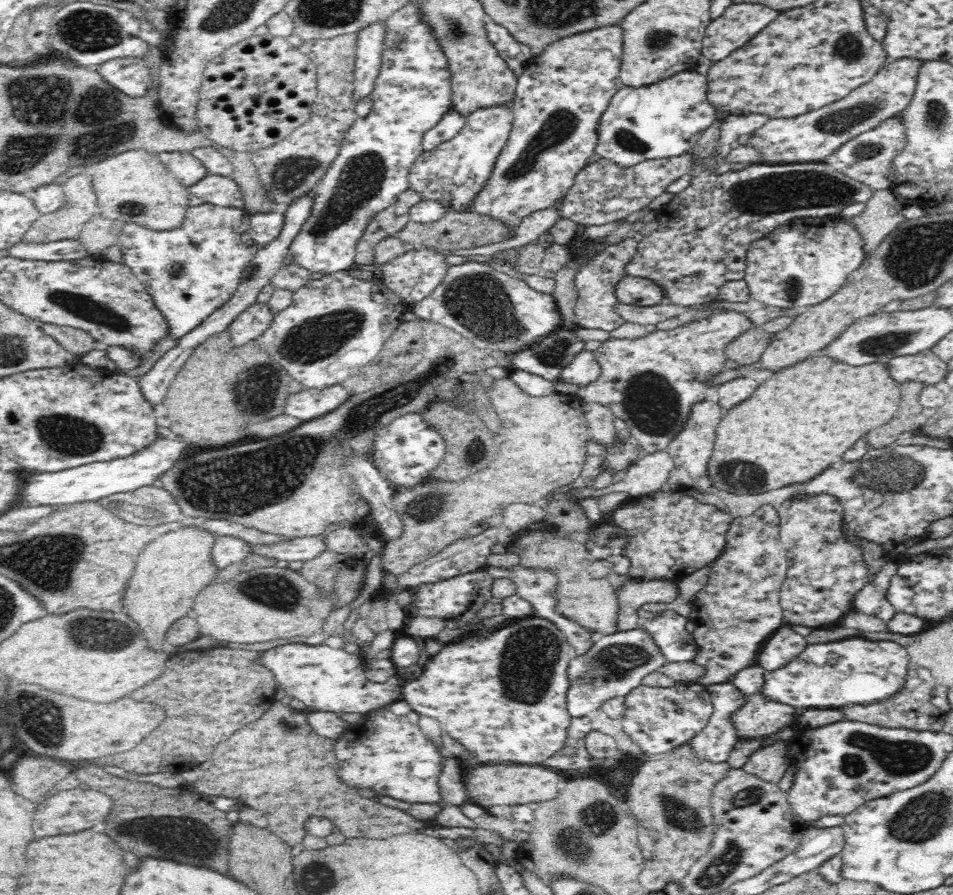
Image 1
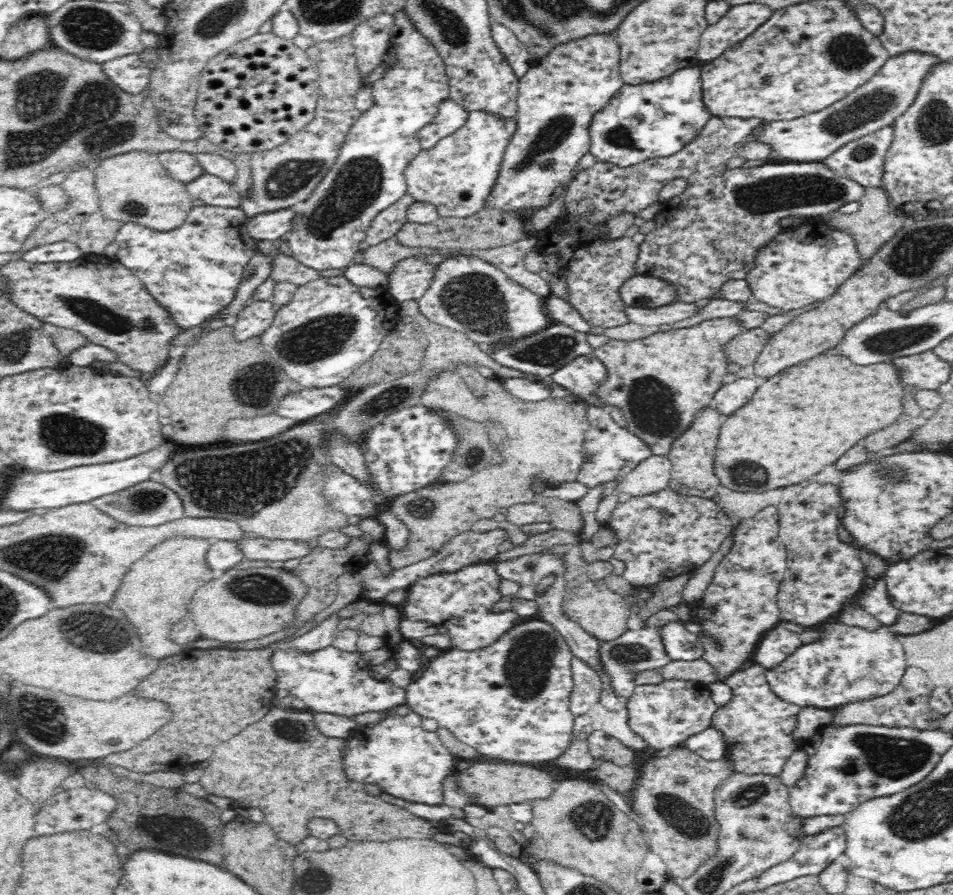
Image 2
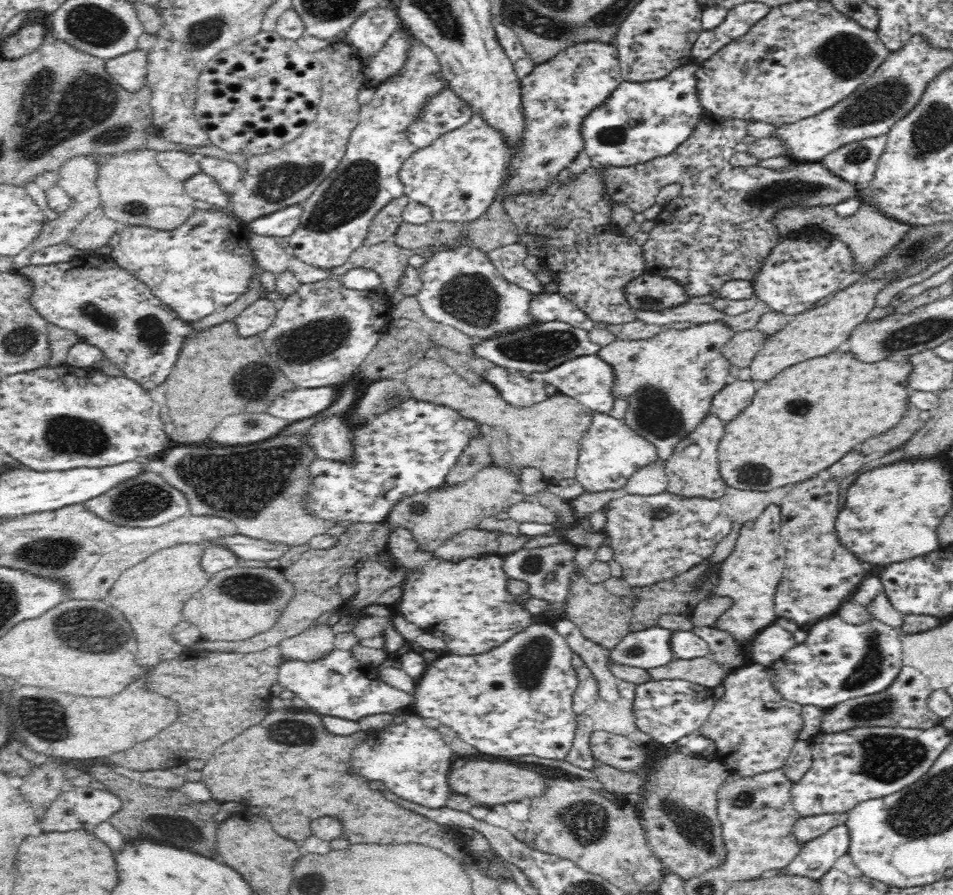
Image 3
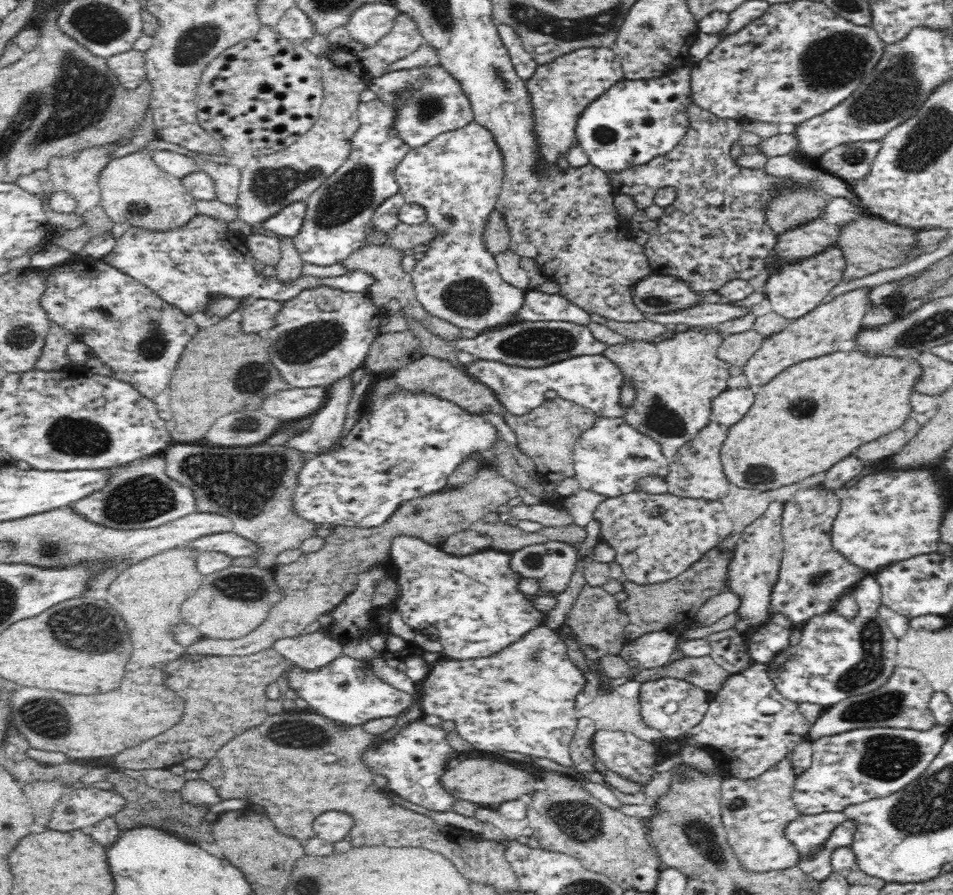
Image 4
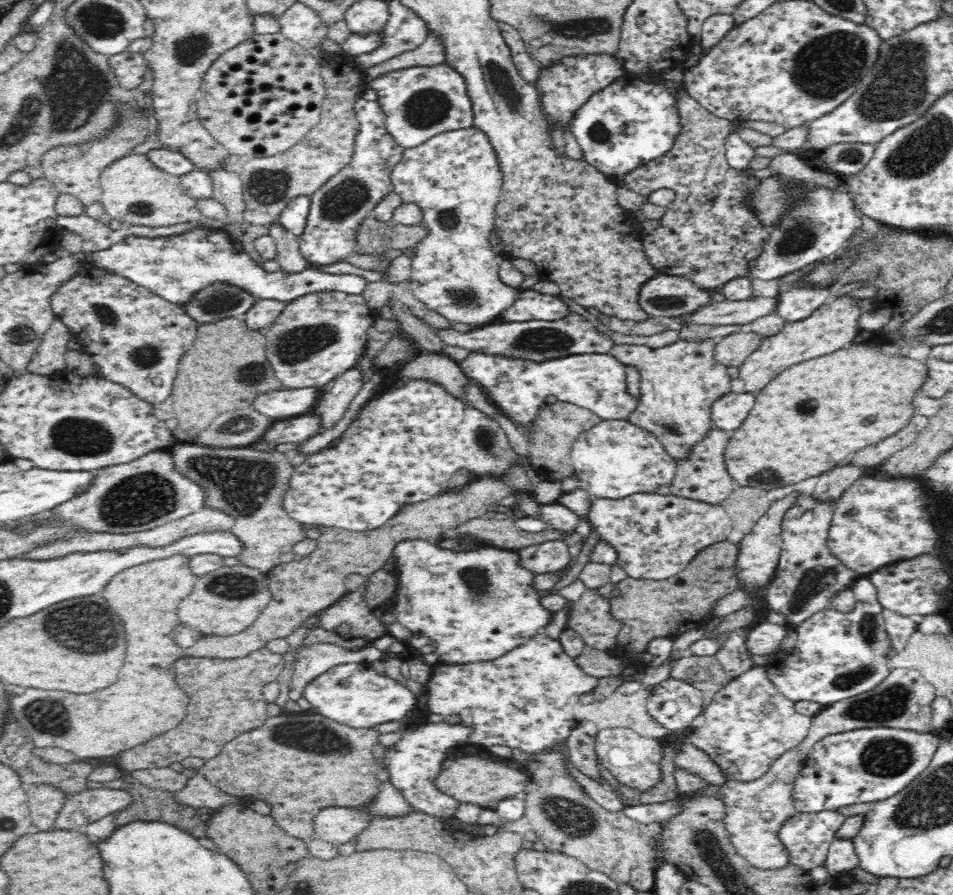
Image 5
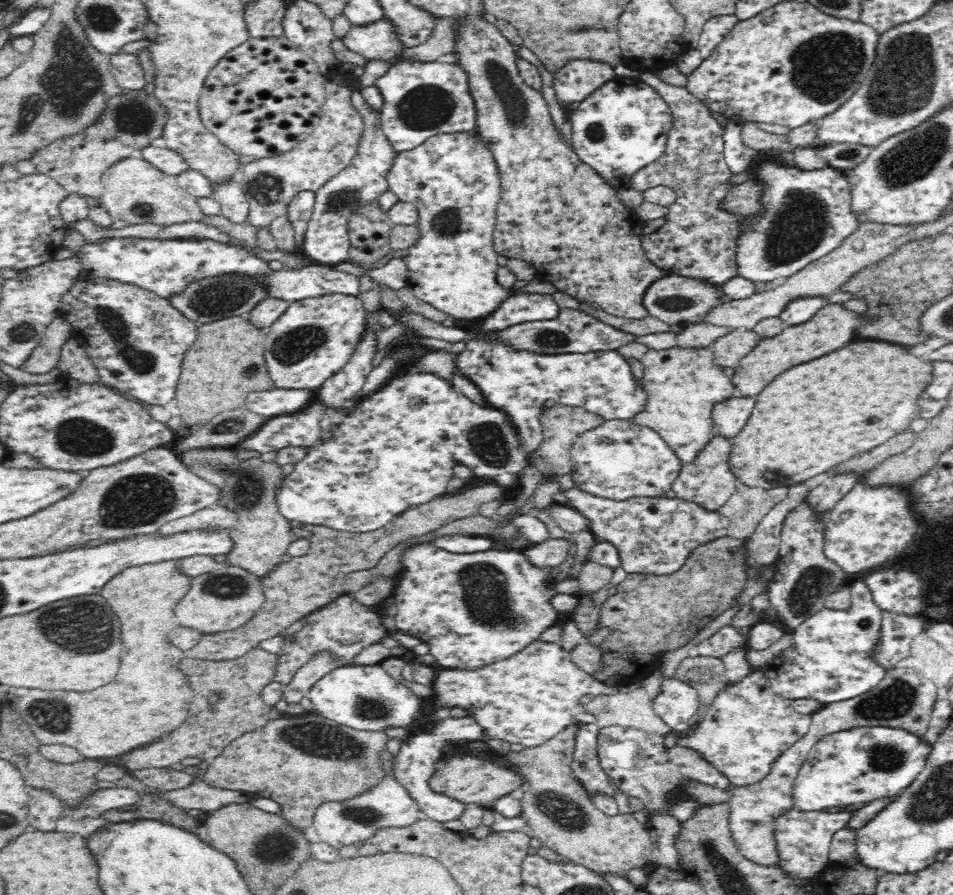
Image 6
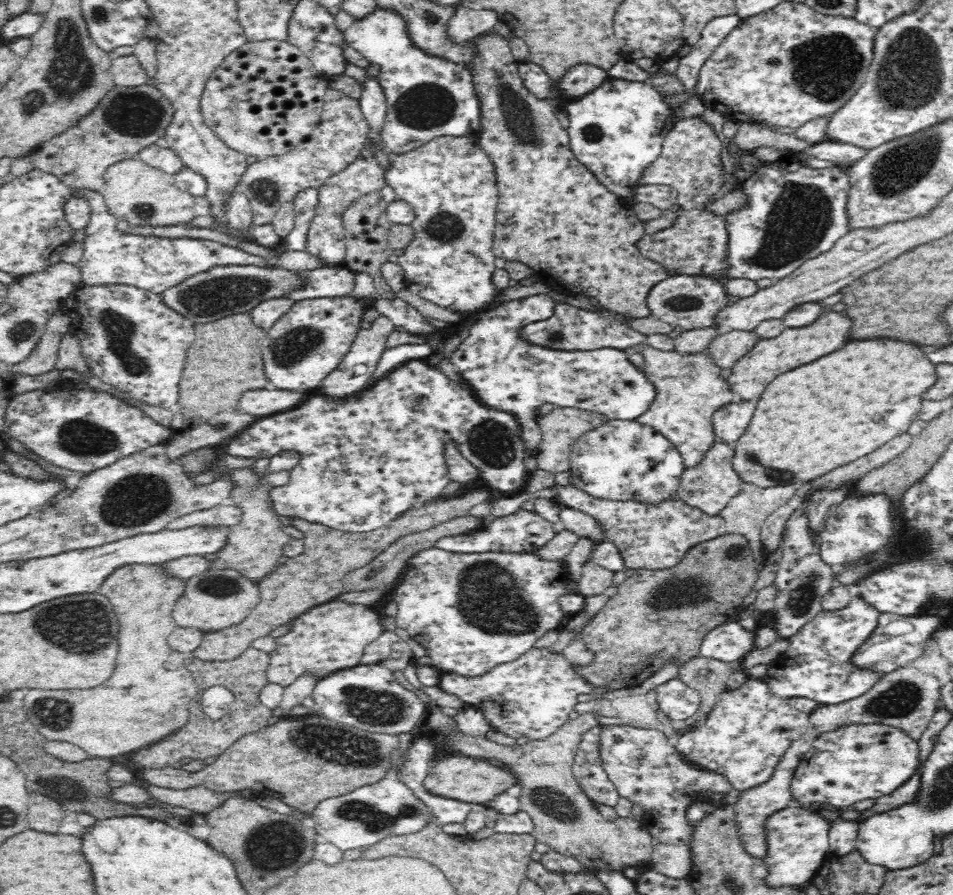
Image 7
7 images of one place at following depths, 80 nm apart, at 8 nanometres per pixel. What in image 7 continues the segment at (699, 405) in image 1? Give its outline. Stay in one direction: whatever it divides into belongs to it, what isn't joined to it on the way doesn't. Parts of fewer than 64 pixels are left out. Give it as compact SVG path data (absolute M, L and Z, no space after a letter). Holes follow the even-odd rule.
M715 442L710 446L704 458L690 466L684 468L680 476L680 484L676 488L675 497L709 514L710 516L719 515L726 508L731 498L734 498L742 490L742 479L732 468L734 449L732 444L726 442Z

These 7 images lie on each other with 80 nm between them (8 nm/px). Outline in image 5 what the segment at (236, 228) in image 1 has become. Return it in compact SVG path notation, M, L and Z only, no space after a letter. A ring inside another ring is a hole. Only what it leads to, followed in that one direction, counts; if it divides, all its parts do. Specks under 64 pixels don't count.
M197 222L190 230L177 235L154 238L126 236L112 247L85 258L87 265L94 264L119 274L182 308L186 308L196 298L197 292L214 283L228 283L238 287L256 300L269 299L285 303L310 292L326 290L362 295L368 284L363 276L357 274L333 275L314 269L304 269L297 273L280 270L266 272L228 231L221 230L218 224L208 226L202 222Z

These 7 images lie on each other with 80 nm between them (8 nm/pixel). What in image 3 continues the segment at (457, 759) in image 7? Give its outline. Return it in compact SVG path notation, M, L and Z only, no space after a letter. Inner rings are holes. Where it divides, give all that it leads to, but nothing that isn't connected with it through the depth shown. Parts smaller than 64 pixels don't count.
M474 760L464 766L452 768L448 776L448 784L452 786L456 794L466 794L480 806L492 806L492 804L508 804L508 802L518 802L522 798L532 798L532 796L542 796L546 792L546 780L544 775L536 770L516 766L516 764L504 764L504 762L486 762L486 760Z

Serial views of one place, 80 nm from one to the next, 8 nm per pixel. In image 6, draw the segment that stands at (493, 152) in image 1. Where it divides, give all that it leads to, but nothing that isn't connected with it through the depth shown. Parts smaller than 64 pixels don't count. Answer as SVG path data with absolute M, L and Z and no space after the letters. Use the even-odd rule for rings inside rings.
M476 129L470 130L470 132L438 134L436 136L431 136L425 143L420 144L420 146L417 146L416 148L399 151L394 159L394 164L388 173L387 181L390 192L393 192L400 201L415 204L419 212L419 222L416 225L421 232L421 236L412 246L408 247L409 254L403 258L406 261L409 270L409 277L407 280L409 290L421 301L425 301L459 323L461 321L484 320L488 318L488 316L492 316L494 312L498 311L498 308L501 308L504 301L508 300L510 296L513 295L513 289L504 288L497 281L497 270L500 267L498 265L499 254L494 250L493 234L496 226L498 203L501 199L501 178L493 154L486 146L481 134L478 133Z

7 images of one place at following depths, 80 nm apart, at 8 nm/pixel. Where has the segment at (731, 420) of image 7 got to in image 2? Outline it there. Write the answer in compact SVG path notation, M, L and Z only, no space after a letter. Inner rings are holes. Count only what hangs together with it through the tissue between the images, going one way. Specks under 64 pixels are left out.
M739 378L732 382L724 383L716 390L712 405L721 412L729 415L744 406L753 394L758 390L758 384L754 379Z

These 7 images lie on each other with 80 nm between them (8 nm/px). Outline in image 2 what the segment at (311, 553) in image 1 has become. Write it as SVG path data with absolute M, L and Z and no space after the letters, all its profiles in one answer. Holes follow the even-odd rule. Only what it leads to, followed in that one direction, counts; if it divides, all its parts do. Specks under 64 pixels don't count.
M246 537L237 541L244 559L286 562L294 558L308 556L314 547L308 540L265 539L264 537Z

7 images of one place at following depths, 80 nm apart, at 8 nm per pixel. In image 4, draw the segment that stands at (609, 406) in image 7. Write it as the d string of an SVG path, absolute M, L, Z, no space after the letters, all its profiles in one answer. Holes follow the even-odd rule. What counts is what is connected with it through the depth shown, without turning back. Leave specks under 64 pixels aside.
M537 289L526 291L524 306L518 310L518 319L531 322L564 321L591 323L591 315L559 293L547 294ZM602 355L571 357L559 361L558 364L547 365L546 368L520 368L479 359L476 364L468 366L467 370L470 378L490 387L508 412L518 416L538 408L546 400L547 390L554 390L560 398L589 408L597 416L624 417L627 410L620 405L624 375L616 364Z

